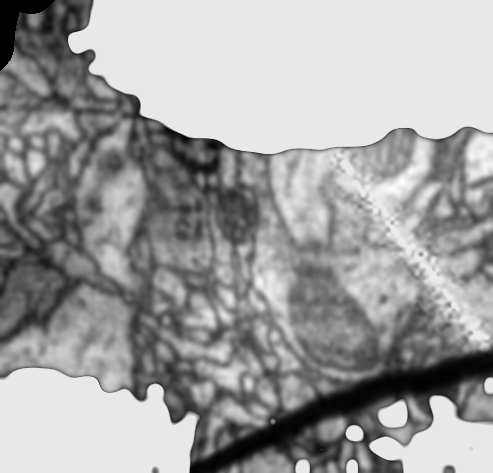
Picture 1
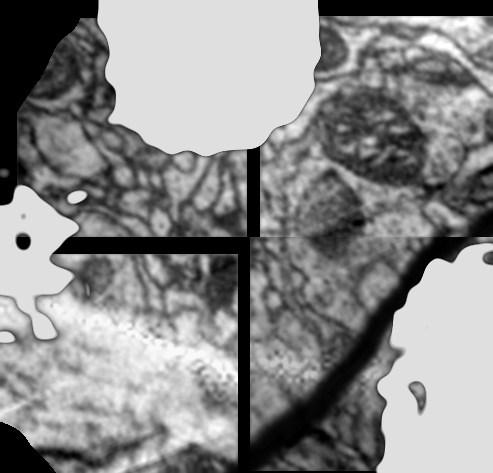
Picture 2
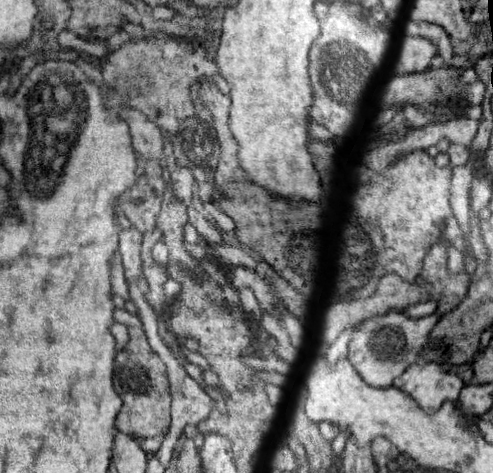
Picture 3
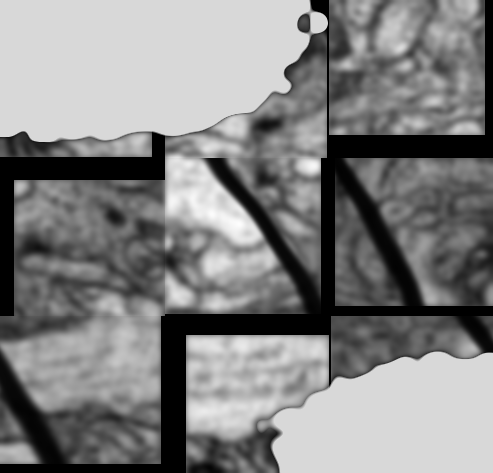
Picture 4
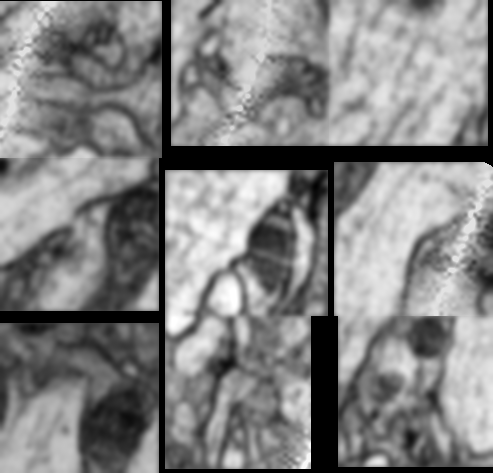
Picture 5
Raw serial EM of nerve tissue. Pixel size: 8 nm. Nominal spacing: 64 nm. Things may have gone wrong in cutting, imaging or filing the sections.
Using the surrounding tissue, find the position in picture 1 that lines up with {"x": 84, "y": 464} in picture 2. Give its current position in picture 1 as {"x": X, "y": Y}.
{"x": 14, "y": 299}

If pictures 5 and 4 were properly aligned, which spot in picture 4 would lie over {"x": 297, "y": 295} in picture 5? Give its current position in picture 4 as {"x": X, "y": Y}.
{"x": 148, "y": 188}

